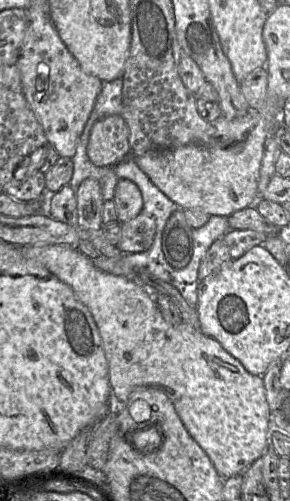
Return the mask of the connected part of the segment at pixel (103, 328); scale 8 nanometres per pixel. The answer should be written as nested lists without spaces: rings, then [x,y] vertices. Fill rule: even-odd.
[[[77,246],[20,247],[25,258],[38,261],[69,285],[89,309],[103,342],[115,404],[125,404],[137,387],[163,390],[223,479],[242,474],[270,447],[270,407],[262,376],[250,374],[200,328],[184,322],[177,326],[168,323],[147,289],[96,268]]]

